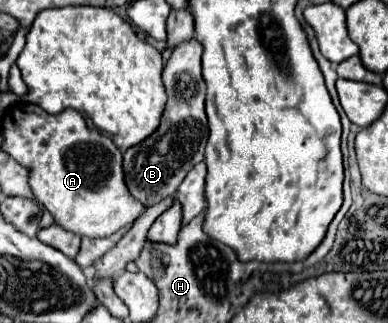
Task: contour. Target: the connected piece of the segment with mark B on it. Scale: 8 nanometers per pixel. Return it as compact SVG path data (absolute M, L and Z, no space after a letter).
M193 37L189 41L179 43L165 69L163 83L167 87L167 107L161 121L161 127L147 137L143 143L129 147L123 155L125 181L135 199L139 199L145 207L173 195L185 175L203 161L205 143L209 137L209 125L205 115L205 81L201 75L201 43Z

